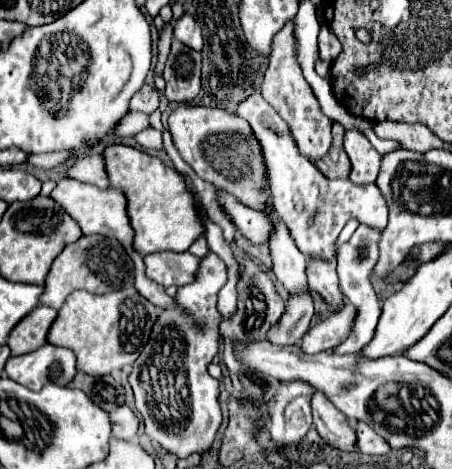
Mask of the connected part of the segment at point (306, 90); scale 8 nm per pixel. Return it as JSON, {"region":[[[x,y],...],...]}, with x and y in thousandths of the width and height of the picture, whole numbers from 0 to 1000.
{"region":[[[639,43],[604,81],[604,115],[595,145],[586,154],[586,171],[577,183],[577,205],[613,235],[613,243],[639,264],[648,294],[657,299],[666,324],[679,337],[710,337],[723,328],[732,311],[732,256],[710,239],[706,217],[679,179],[666,141],[657,132],[657,90],[653,90],[653,51]]]}

